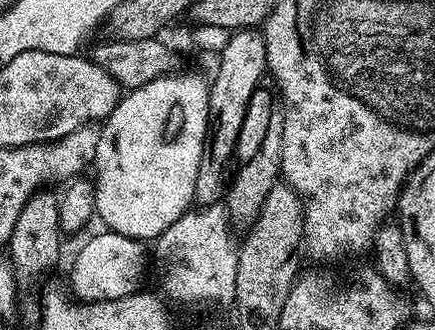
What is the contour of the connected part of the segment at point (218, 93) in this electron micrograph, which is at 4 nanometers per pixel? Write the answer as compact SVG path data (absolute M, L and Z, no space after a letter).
M256 30L233 31L224 49L218 53L218 60L220 65L216 68L216 77L211 77L208 89L208 136L204 139L204 153L198 166L198 182L194 186L195 203L200 206L219 204L225 195L224 163L228 156L236 152L236 143L240 140L240 131L244 128L252 95L255 94L260 79L268 72L263 35Z

